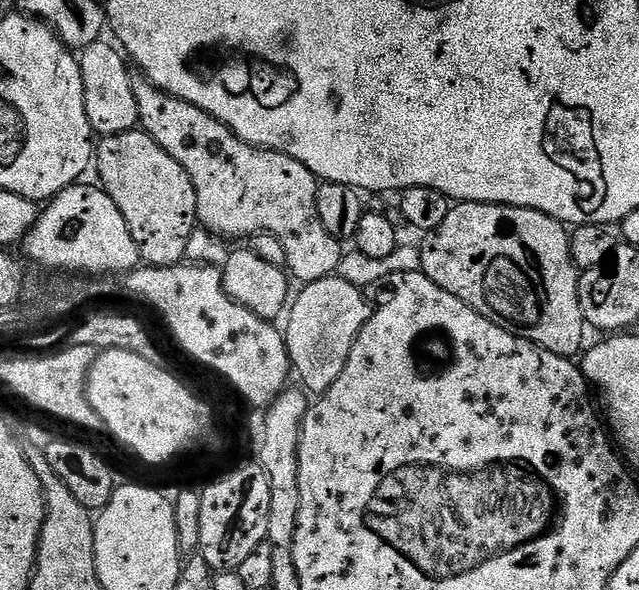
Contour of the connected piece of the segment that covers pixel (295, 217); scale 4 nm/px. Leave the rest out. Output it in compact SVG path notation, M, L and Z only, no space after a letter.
M134 78L133 88L135 105L139 105L140 130L146 131L162 149L171 153L171 157L175 157L175 161L183 165L187 177L191 177L191 185L195 185L197 222L204 230L219 235L226 241L245 238L248 240L254 235L279 237L279 241L283 241L283 249L287 249L285 267L296 282L298 279L298 284L314 283L337 275L343 243L342 240L331 237L331 233L323 229L323 221L319 221L319 180L312 171L308 171L302 163L283 153L269 151L265 147L253 147L203 109L182 99L176 99L166 91L160 91L149 79Z

